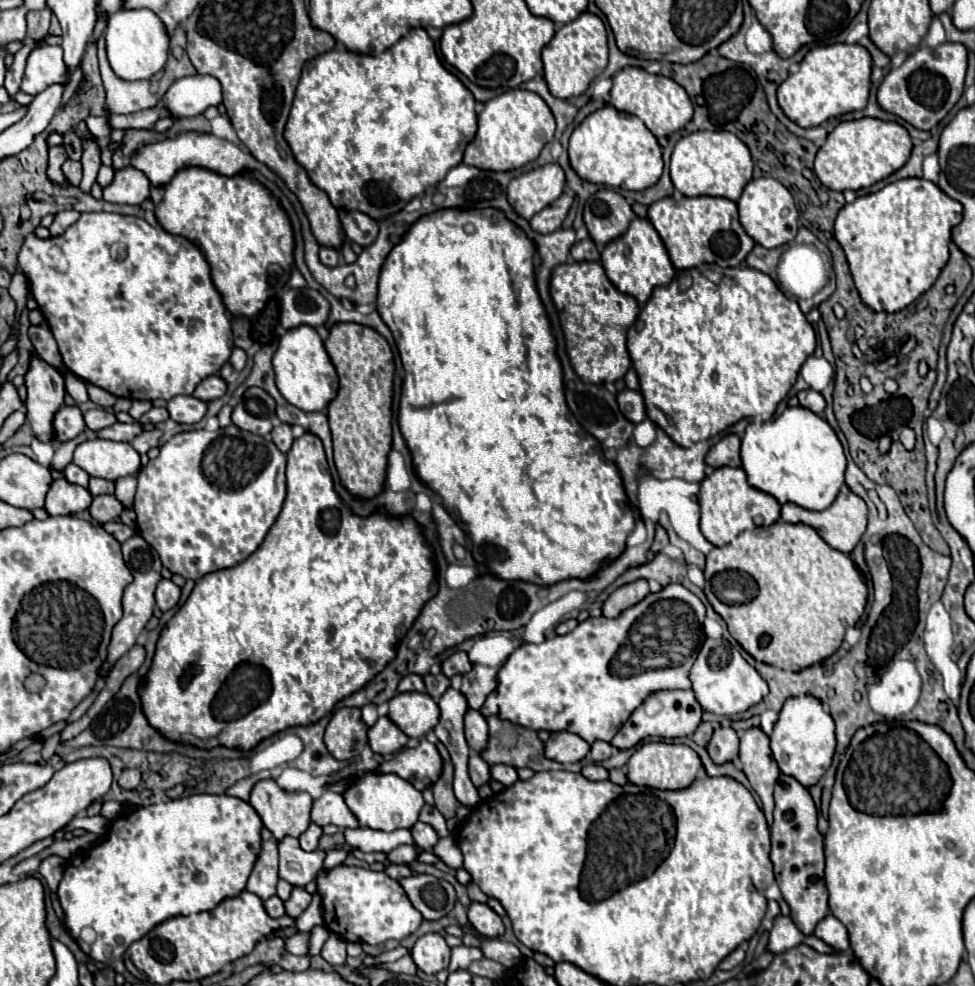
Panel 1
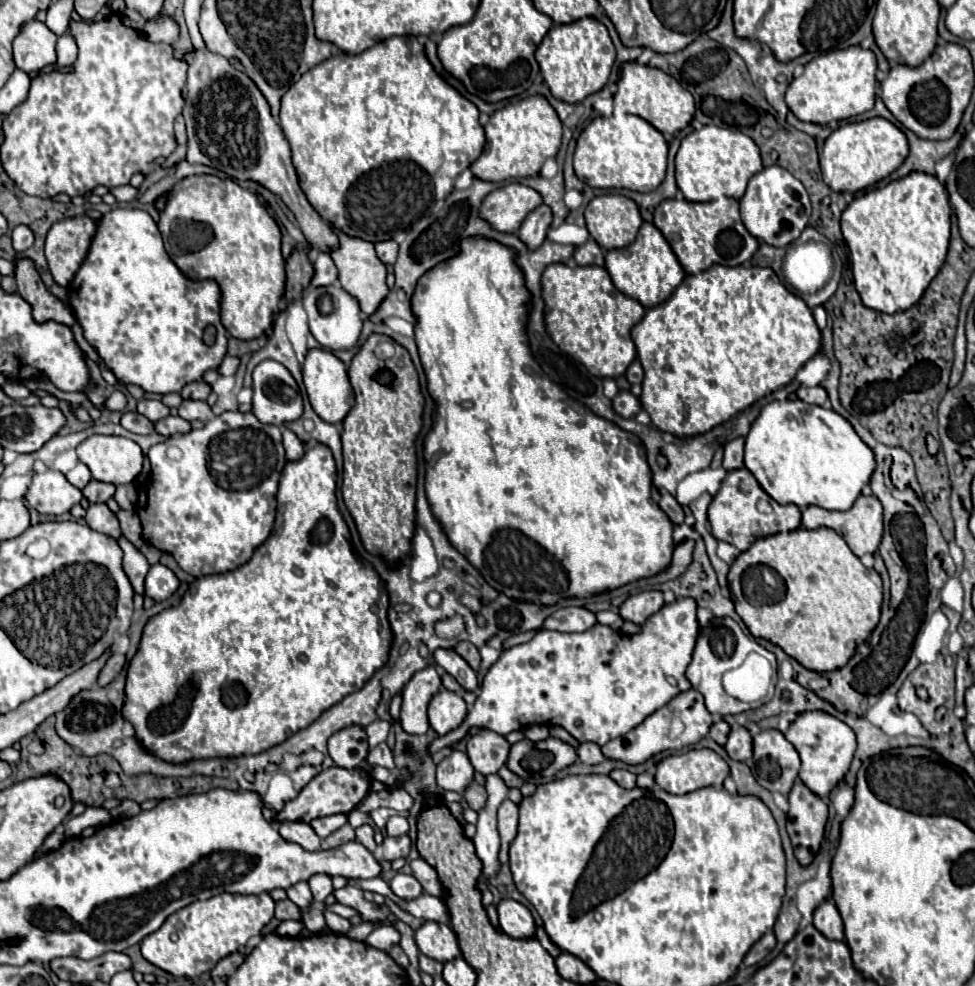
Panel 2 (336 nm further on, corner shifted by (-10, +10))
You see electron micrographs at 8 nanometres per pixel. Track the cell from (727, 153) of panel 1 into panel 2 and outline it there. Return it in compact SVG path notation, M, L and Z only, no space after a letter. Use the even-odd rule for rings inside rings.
M705 125L699 131L691 131L681 141L675 157L677 187L687 201L711 201L719 195L741 199L745 195L747 181L761 169L759 147L751 137L716 125Z

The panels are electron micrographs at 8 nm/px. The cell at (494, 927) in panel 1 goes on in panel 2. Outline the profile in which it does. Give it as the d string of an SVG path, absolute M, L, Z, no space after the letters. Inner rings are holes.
M501 899L497 905L499 925L513 939L527 939L535 933L535 921L531 911L513 899Z

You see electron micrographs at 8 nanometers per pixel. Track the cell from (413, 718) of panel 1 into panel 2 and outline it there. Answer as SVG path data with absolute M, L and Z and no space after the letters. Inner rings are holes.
M441 687L429 703L429 723L437 735L445 735L457 729L465 719L465 715L467 711L461 695L447 691L445 687Z

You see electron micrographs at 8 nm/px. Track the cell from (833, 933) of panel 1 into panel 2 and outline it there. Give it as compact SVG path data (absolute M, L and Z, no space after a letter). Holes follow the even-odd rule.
M825 899L817 909L815 909L815 919L813 925L827 937L835 941L845 941L843 935L843 921L841 915L831 899Z

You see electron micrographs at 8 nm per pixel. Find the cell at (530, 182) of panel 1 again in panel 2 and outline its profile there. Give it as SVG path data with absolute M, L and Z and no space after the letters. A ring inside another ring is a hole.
M509 183L491 191L485 197L479 215L489 221L497 231L517 233L527 213L541 203L543 197L533 187L527 187L523 183Z

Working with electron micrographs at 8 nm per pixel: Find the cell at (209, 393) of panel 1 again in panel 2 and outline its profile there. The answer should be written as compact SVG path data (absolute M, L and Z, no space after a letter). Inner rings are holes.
M195 381L181 389L183 399L207 399L209 393L211 393L211 385L205 381Z

